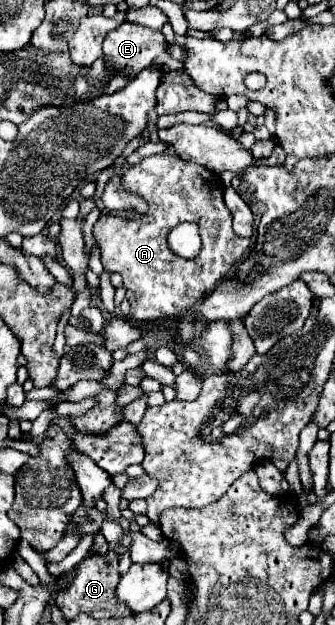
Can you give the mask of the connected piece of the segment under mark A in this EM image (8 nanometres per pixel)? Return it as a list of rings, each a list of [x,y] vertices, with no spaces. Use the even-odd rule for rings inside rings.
[[[167,145],[163,153],[145,157],[141,163],[131,165],[121,175],[123,187],[141,195],[147,201],[147,215],[139,221],[129,221],[113,215],[101,215],[93,227],[93,235],[101,247],[103,267],[111,273],[121,273],[131,303],[131,315],[139,323],[177,323],[179,333],[175,341],[191,345],[201,331],[201,323],[191,317],[191,307],[203,301],[231,271],[235,263],[241,263],[251,249],[251,239],[241,239],[231,229],[231,213],[221,197],[223,181],[211,169],[203,165],[183,161],[177,157],[173,145]],[[185,221],[199,225],[203,247],[195,259],[183,259],[169,249],[169,231]]]

